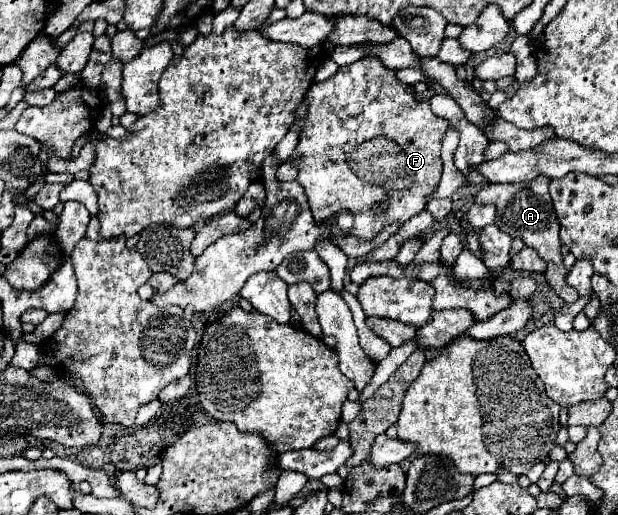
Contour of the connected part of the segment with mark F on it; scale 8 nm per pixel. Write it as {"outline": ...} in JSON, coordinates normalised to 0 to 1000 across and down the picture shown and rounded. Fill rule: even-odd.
{"outline":[[[591,111],[549,130],[539,150],[503,165],[497,181],[500,219],[484,270],[487,278],[468,301],[484,324],[481,351],[494,367],[506,421],[513,421],[510,429],[526,437],[539,421],[565,414],[571,421],[571,445],[565,456],[587,468],[604,468],[626,437],[652,437],[681,414],[704,375],[717,332],[710,293],[714,266],[727,239],[707,227],[691,196],[675,196],[662,181],[659,165],[639,157],[636,146],[639,138],[626,134],[613,115]],[[604,270],[620,270],[620,278],[591,282]],[[610,398],[623,398],[623,414],[610,414]]]}

